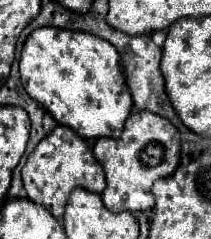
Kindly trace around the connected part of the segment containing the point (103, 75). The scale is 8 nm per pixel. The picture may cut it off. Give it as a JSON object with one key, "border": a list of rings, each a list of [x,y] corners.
{"border":[[[41,27],[25,41],[19,71],[29,97],[51,113],[59,125],[73,129],[81,139],[121,135],[133,101],[125,87],[119,53],[109,41],[81,31]]]}

